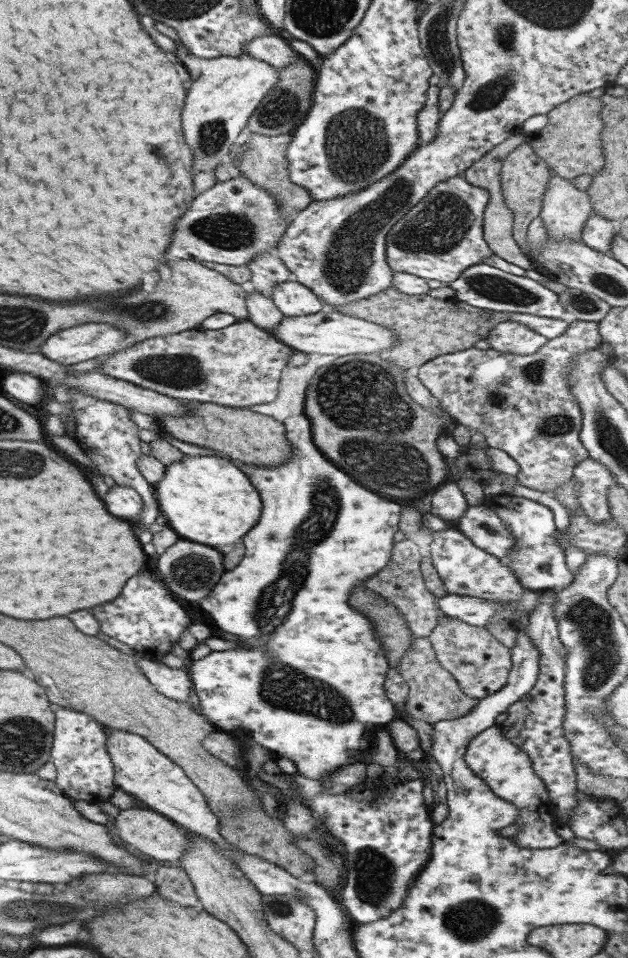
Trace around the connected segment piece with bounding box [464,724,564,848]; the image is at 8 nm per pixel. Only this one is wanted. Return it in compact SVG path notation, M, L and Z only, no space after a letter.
M499 725L487 728L470 740L464 753L464 762L466 766L470 766L472 772L482 777L498 798L506 798L508 802L518 806L520 820L516 824L522 832L511 837L517 845L522 848L554 848L564 842L555 831L560 822L549 798L548 789L532 769L530 756L506 740Z

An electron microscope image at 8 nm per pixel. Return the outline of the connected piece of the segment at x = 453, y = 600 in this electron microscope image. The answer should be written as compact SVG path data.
M450 594L443 596L442 598L436 598L437 607L448 617L454 617L468 624L474 626L486 626L491 616L496 612L496 609L501 605L496 601L482 601L475 596L460 596L459 594Z

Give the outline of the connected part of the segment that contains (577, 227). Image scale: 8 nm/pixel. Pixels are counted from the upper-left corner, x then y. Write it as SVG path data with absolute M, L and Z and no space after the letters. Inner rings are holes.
M560 175L550 177L539 216L546 225L548 237L582 241L584 223L592 212L587 191L577 189L572 180Z

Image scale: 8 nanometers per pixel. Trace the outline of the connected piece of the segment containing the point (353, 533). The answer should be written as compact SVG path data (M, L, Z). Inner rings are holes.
M297 414L296 416L289 416L283 422L286 431L287 441L291 444L291 456L295 458L284 461L277 467L260 468L260 466L248 466L248 464L240 464L234 460L234 464L250 478L250 482L258 488L260 492L260 498L262 498L262 516L258 520L258 524L252 528L252 532L246 532L244 536L245 555L240 561L240 564L236 568L230 571L225 571L221 576L221 579L216 583L216 586L200 601L198 602L202 609L204 609L211 618L215 621L214 629L230 630L234 634L238 634L242 640L242 644L250 644L246 648L236 648L236 650L226 650L228 654L230 652L236 652L238 654L238 660L230 662L230 660L224 660L228 658L228 654L222 654L221 652L212 651L207 656L200 658L199 660L190 660L187 671L194 685L194 692L198 696L198 702L200 705L200 714L203 715L208 722L212 722L217 726L219 730L238 730L238 728L244 728L244 730L250 730L250 736L252 736L254 742L260 746L264 746L267 750L272 750L278 754L278 758L286 758L292 760L296 766L296 774L319 781L327 785L328 774L334 773L336 770L344 768L354 762L363 761L364 756L368 754L373 748L368 748L368 740L364 738L364 730L366 726L374 726L374 724L388 724L394 721L396 716L396 710L388 697L386 697L386 691L384 690L384 680L386 680L386 672L390 668L388 659L385 655L385 650L381 647L381 642L377 639L373 629L371 620L364 616L361 612L358 612L355 608L352 608L347 600L349 594L354 587L364 585L365 580L374 576L377 572L380 572L390 560L391 550L394 546L394 534L399 531L398 522L400 520L400 511L402 507L396 500L390 500L388 498L380 498L375 492L360 486L357 482L352 480L348 473L345 473L342 469L336 467L332 461L324 457L321 450L314 444L312 438L311 424L307 417L303 414ZM286 616L308 616L308 618L330 618L330 620L298 620L294 624L298 624L296 628L304 634L280 634L282 632L282 626L286 628L286 624L290 624L290 618ZM244 656L256 656L256 660L246 660Z

